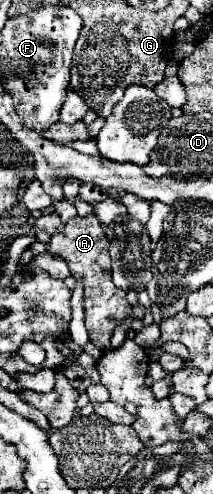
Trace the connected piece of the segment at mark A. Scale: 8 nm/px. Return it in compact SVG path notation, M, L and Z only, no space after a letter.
M95 214L67 222L65 228L59 234L55 234L51 238L51 242L47 244L47 254L65 260L69 270L71 270L71 276L85 290L85 294L83 294L85 326L87 326L91 342L99 350L111 350L111 336L113 336L115 326L123 318L127 318L127 314L131 312L131 306L125 298L125 292L119 290L111 280L111 272L113 272L111 264L113 262L111 262L111 256L109 256L109 246L111 246L111 242L109 242L107 234L101 228L101 222L97 220Z

